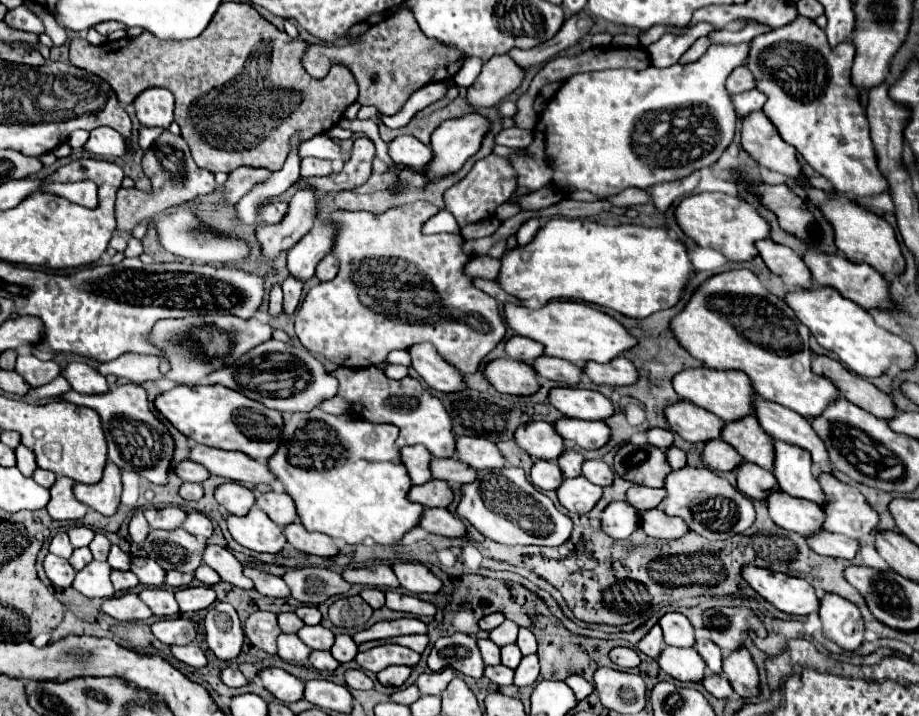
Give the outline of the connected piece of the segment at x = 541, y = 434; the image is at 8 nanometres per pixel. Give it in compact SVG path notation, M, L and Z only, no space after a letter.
M536 421L532 425L522 425L516 429L516 443L530 453L536 459L554 461L564 453L564 439L558 435L558 431L542 421Z

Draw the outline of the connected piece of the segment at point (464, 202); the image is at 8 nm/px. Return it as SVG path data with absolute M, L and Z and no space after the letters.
M492 153L492 155L484 157L484 159L480 159L462 181L458 181L456 185L452 185L444 193L446 209L456 217L456 221L458 221L460 227L476 223L480 219L488 219L488 217L494 215L494 211L496 211L498 205L506 203L514 195L514 191L518 189L516 181L518 181L518 177L516 177L516 171L510 165L508 157L500 157L500 155Z

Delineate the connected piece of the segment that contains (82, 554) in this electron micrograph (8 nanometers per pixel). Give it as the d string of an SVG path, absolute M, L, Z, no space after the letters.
M88 547L74 549L74 553L72 553L72 557L70 557L70 565L72 565L76 571L84 569L90 561L92 561L92 553L90 553L90 549L88 549Z

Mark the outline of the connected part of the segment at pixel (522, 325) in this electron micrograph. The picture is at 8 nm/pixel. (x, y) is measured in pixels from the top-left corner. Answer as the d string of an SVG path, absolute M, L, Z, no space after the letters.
M550 301L544 307L540 307L540 311L506 303L504 315L506 323L516 331L516 335L540 341L546 347L544 351L548 357L560 357L576 365L584 365L588 361L610 363L624 351L638 345L638 339L632 337L626 331L626 327L618 323L614 317L576 301Z

